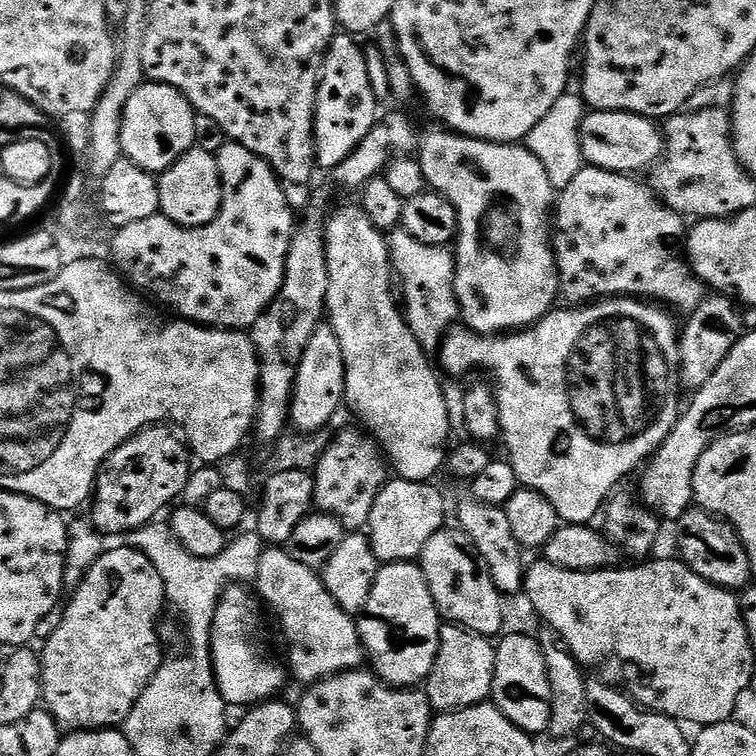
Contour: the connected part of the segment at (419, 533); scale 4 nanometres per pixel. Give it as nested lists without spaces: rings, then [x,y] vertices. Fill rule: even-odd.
[[[392,478],[381,488],[366,525],[368,541],[381,565],[415,561],[424,553],[426,542],[445,527],[444,496],[434,485],[423,480]]]

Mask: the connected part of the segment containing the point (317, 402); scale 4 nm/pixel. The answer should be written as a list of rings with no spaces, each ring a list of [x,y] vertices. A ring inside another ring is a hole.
[[[322,322],[314,330],[314,334],[310,334],[310,342],[306,342],[306,350],[300,359],[296,381],[292,387],[291,427],[300,434],[327,429],[327,424],[335,418],[340,404],[342,408],[345,403],[345,386],[346,366],[342,358],[342,346],[338,346],[338,334],[334,334],[327,322]]]

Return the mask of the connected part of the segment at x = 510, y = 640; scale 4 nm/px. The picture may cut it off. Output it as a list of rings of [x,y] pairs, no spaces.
[[[520,632],[507,636],[505,635],[496,644],[491,703],[495,704],[498,711],[506,718],[510,718],[510,722],[514,722],[514,726],[518,726],[523,732],[547,733],[552,713],[552,695],[550,678],[546,674],[546,658],[540,649],[539,639],[535,635],[523,636]]]

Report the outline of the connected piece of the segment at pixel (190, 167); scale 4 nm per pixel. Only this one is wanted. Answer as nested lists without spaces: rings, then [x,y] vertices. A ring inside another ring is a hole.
[[[193,146],[178,158],[178,162],[159,173],[158,198],[160,212],[177,228],[201,228],[214,222],[224,201],[219,159],[213,153]]]

